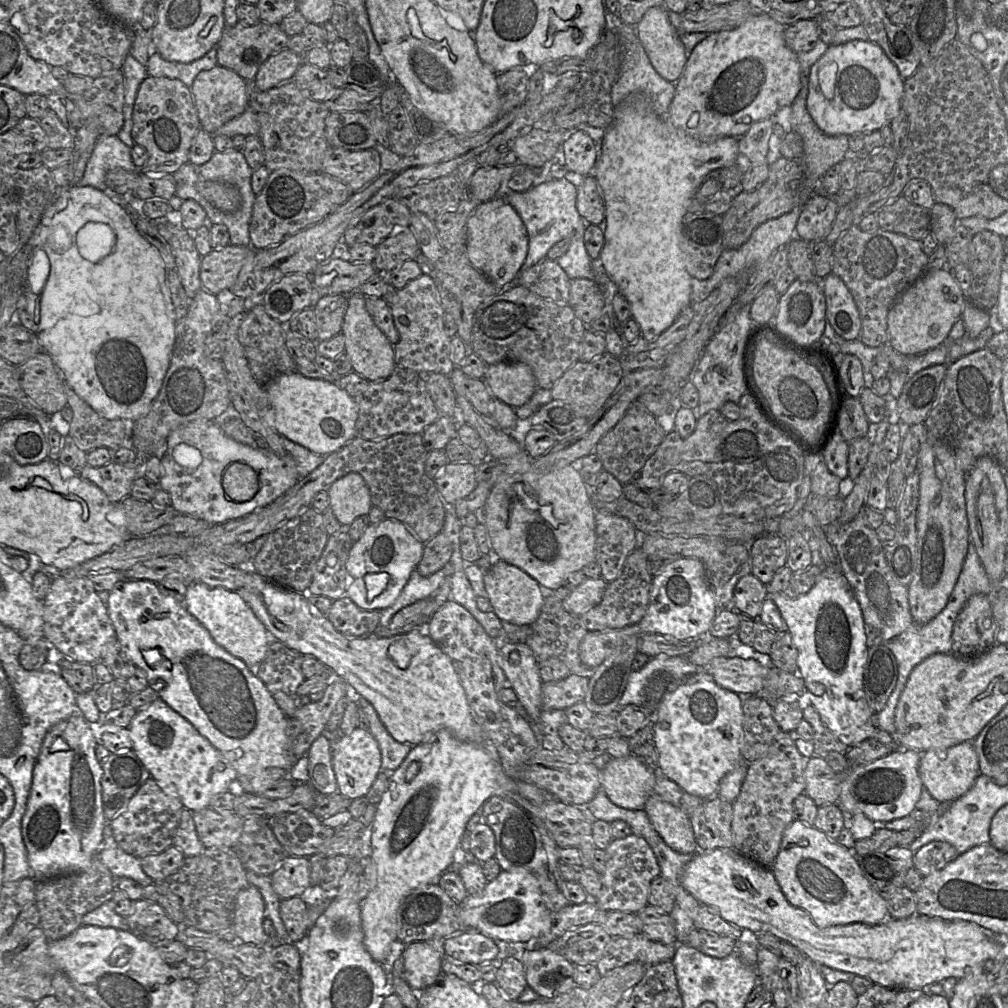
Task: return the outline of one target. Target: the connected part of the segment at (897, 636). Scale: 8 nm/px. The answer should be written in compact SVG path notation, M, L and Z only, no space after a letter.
M861 516L839 527L830 524L824 528L836 551L837 565L860 605L864 623L867 627L880 631L882 644L892 652L896 660L896 684L877 720L880 730L893 735L896 730L895 709L912 670L933 654L951 652L954 622L967 600L975 594L989 595L995 586L990 582L975 546L970 542L961 572L945 607L926 624L917 624L910 612L908 587L895 580L884 556L884 543L879 540L875 530Z

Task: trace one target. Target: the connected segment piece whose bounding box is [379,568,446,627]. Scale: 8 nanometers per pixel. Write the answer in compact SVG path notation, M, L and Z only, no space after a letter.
M417 568L413 570L395 602L381 611L379 625L387 626L397 612L417 601L428 598L440 587L445 578L446 575L442 569L427 577L421 576Z

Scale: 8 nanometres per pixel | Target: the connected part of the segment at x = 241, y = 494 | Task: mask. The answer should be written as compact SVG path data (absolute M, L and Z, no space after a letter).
M242 462L229 464L222 475L225 495L234 502L251 500L259 489L258 474Z

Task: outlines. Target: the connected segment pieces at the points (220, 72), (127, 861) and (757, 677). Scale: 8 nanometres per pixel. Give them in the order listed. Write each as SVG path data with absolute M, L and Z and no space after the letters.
M219 65L201 71L190 88L201 128L214 135L216 130L248 108L248 82L228 68Z
M109 823L104 827L103 841L97 856L110 870L115 879L131 878L142 887L153 883L153 880L142 870L140 859L126 853L117 844Z
M738 656L715 658L708 665L699 667L709 674L717 685L738 694L741 700L744 696L757 694L763 688L768 673L768 668L755 658L742 659Z

